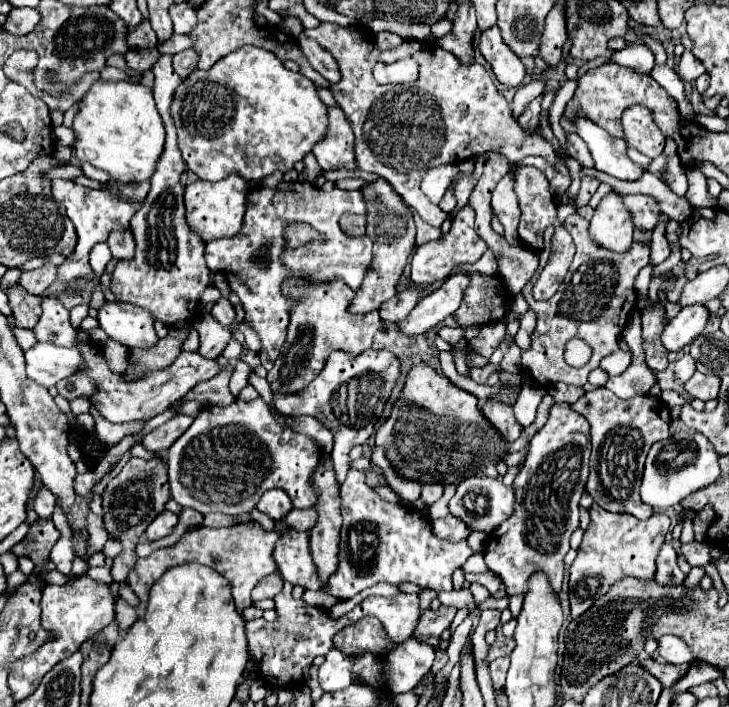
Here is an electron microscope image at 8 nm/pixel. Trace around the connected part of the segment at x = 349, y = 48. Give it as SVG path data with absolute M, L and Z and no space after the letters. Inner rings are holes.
M321 24L305 34L321 48L331 52L339 62L341 82L333 84L333 96L347 120L355 130L355 156L359 170L375 172L385 178L403 202L419 212L419 216L441 228L447 214L423 196L419 184L423 174L441 164L459 164L475 154L495 150L509 162L519 162L525 156L541 156L549 164L559 164L563 156L539 134L525 134L513 120L513 112L495 88L491 76L481 64L461 66L453 54L443 50L435 42L405 40L395 50L381 50L375 42L375 34L365 26L341 28L335 24ZM415 58L421 66L419 80L413 84L383 84L375 82L373 66L379 60Z

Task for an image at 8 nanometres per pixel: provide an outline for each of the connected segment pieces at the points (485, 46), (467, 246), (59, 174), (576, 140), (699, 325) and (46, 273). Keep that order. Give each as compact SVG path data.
M497 26L489 28L489 32L481 34L479 50L481 50L483 58L491 64L493 74L497 76L497 80L503 86L507 86L507 88L519 88L523 84L523 80L525 80L525 66L505 46L505 42L501 40L501 34L499 34Z
M463 206L457 212L457 216L455 216L455 220L451 224L451 230L449 230L449 234L445 238L433 240L433 242L427 242L427 244L419 246L415 256L413 256L413 262L411 262L411 280L415 284L433 284L435 280L447 278L451 274L453 266L465 264L465 262L469 262L469 264L477 262L485 254L487 244L477 236L477 232L473 228L473 222L475 222L473 208L471 206Z
M57 166L57 170L51 170L47 172L49 178L63 178L63 180L73 180L77 176L83 176L83 170L81 168L75 168L75 166Z
M569 134L567 136L567 146L569 146L569 154L583 166L583 168L593 168L593 158L591 158L591 152L587 148L587 144L577 136L577 134Z
M687 306L661 332L661 344L667 352L681 352L697 338L709 320L705 306Z
M45 264L45 266L39 268L39 270L23 272L23 274L19 276L17 284L19 284L23 290L27 290L29 294L41 296L41 294L51 286L51 282L55 280L55 270L57 270L57 268L55 268L53 264Z

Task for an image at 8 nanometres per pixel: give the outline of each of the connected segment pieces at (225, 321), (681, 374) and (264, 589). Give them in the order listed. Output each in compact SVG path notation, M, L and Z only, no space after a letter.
M221 298L213 308L211 308L211 314L213 318L221 324L221 326L229 326L233 320L235 320L235 308L229 300Z
M679 354L679 358L675 360L675 374L681 382L687 382L695 372L695 362L691 358L691 354Z
M273 572L269 576L265 576L251 592L251 600L257 602L257 600L265 600L265 598L273 598L275 594L281 592L281 586L283 586L283 578L281 574Z

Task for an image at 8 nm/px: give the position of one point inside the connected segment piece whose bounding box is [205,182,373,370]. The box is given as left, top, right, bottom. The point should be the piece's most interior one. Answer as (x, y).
(256, 278)

